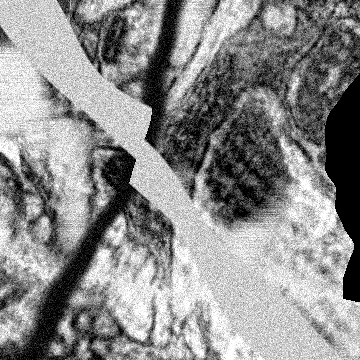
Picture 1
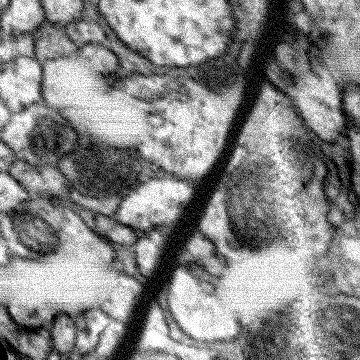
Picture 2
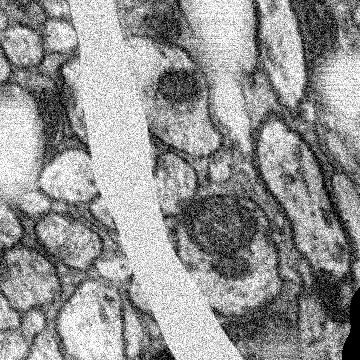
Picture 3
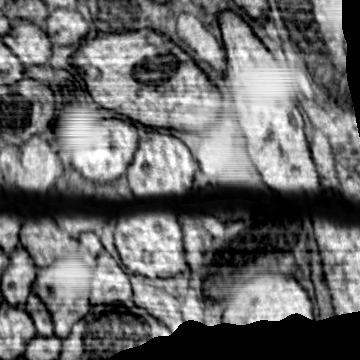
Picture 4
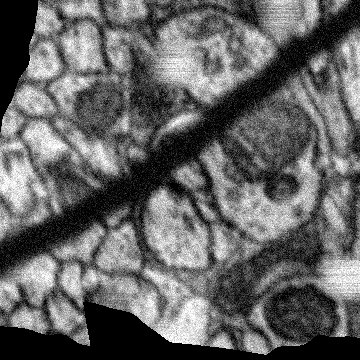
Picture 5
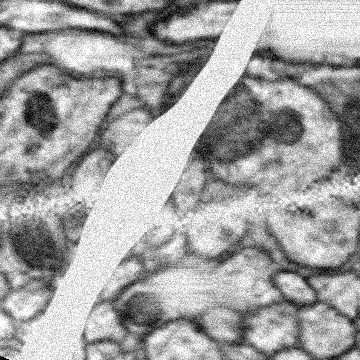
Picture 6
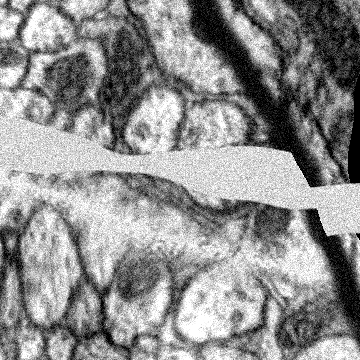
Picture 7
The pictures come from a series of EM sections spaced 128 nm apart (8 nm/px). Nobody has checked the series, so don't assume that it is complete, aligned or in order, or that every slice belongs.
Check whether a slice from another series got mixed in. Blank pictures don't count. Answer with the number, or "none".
1

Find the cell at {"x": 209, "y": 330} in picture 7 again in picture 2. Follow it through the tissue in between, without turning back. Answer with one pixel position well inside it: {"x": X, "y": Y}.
{"x": 203, "y": 304}

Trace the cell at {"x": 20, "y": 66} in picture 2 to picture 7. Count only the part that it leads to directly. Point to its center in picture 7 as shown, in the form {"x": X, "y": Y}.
{"x": 45, "y": 33}

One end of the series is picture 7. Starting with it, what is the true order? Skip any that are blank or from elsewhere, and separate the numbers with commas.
7, 4, 3, 6, 5, 2

